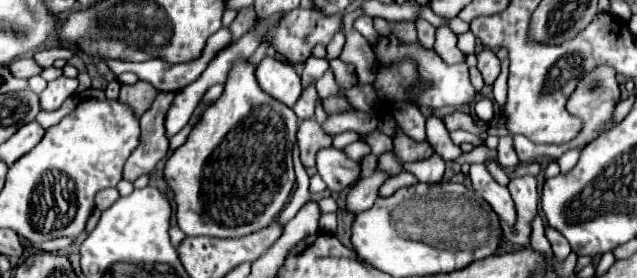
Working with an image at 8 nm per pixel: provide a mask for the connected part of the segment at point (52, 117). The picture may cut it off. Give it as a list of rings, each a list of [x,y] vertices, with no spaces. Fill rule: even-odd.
[[[71,96],[71,98],[65,100],[65,104],[63,104],[59,110],[55,110],[55,112],[39,112],[35,120],[37,120],[39,126],[43,126],[43,128],[47,130],[47,128],[55,126],[61,118],[65,118],[67,114],[71,114],[73,108],[77,106],[77,102],[79,102],[79,96]]]

